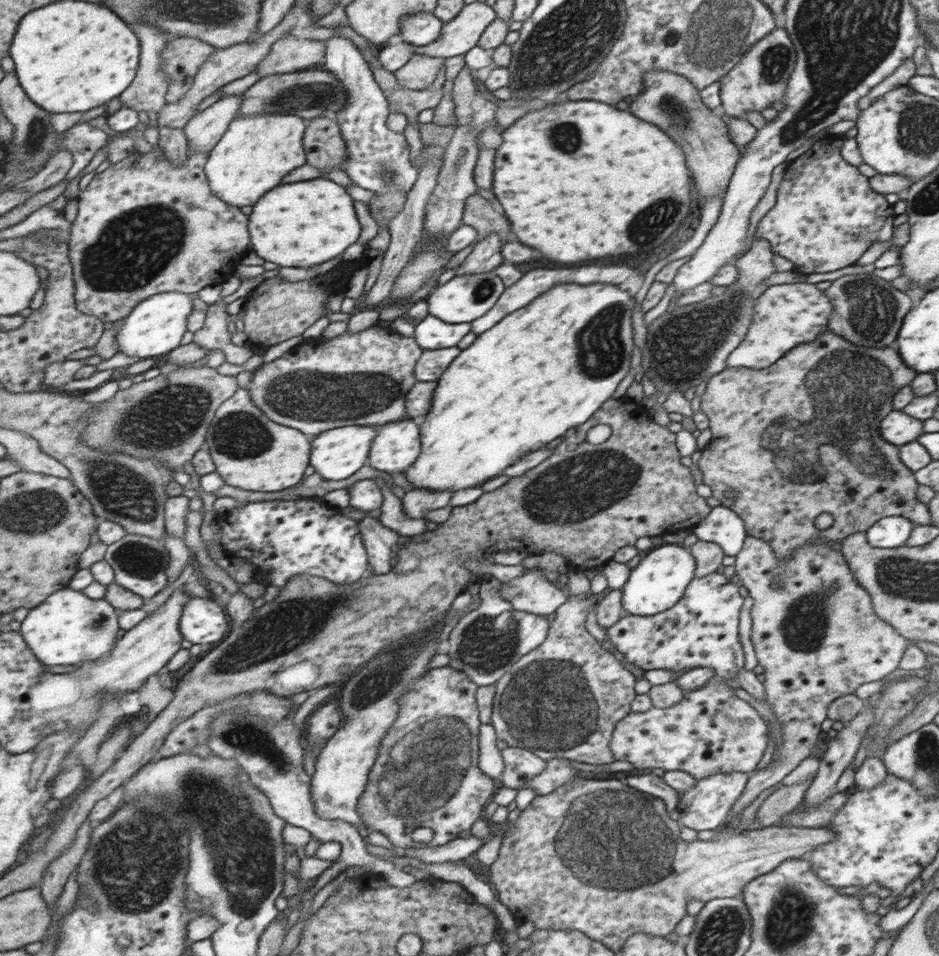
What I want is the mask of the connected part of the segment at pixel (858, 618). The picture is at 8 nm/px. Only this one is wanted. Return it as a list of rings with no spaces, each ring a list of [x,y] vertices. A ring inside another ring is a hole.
[[[753,536],[744,540],[744,545],[740,549],[740,553],[735,556],[735,569],[734,574],[739,576],[739,582],[747,589],[749,598],[753,600],[752,606],[749,611],[751,617],[751,633],[750,640],[755,651],[755,657],[757,658],[757,666],[761,666],[763,669],[764,680],[762,682],[764,688],[764,699],[769,704],[770,710],[778,718],[780,722],[780,740],[778,740],[777,747],[775,747],[776,756],[773,756],[770,763],[763,769],[759,769],[757,772],[749,774],[744,789],[741,791],[741,796],[738,800],[735,800],[733,806],[729,807],[727,822],[738,817],[743,808],[747,808],[748,805],[757,798],[758,794],[761,794],[763,790],[777,784],[785,774],[789,774],[803,759],[809,758],[809,748],[812,748],[813,743],[818,742],[819,738],[819,724],[825,720],[825,710],[828,710],[827,706],[830,706],[831,700],[839,699],[841,696],[845,696],[855,692],[855,688],[865,682],[875,682],[875,680],[881,680],[883,676],[887,676],[889,672],[893,672],[897,668],[897,662],[907,646],[907,640],[901,636],[892,625],[885,621],[883,618],[876,615],[872,608],[872,598],[867,595],[865,589],[861,588],[859,582],[857,582],[853,572],[849,570],[848,562],[843,560],[843,554],[837,554],[835,550],[831,550],[830,544],[823,539],[818,539],[816,544],[809,542],[807,545],[801,545],[801,548],[793,552],[792,555],[781,558],[781,564],[785,564],[785,568],[777,568],[777,562],[773,558],[773,552],[769,548],[767,542],[763,540],[757,540]]]

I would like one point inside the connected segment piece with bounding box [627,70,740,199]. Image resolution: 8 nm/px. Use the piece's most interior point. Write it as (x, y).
(671, 101)

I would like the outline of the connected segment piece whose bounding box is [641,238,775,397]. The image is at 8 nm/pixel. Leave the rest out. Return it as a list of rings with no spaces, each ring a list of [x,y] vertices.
[[[753,238],[750,248],[733,264],[739,274],[733,284],[724,286],[729,291],[710,295],[701,302],[670,307],[661,318],[655,318],[646,326],[644,358],[641,359],[643,375],[652,380],[662,397],[673,390],[683,393],[725,369],[729,354],[740,344],[752,323],[757,298],[769,288],[761,282],[775,272],[771,253],[771,245],[765,239]]]

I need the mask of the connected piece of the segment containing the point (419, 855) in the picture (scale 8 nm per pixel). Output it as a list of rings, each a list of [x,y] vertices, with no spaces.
[[[473,835],[467,838],[457,837],[450,840],[447,844],[433,847],[421,848],[405,848],[405,856],[417,858],[421,862],[428,864],[441,863],[448,861],[460,861],[462,858],[474,853],[485,842],[484,837],[476,837]]]

